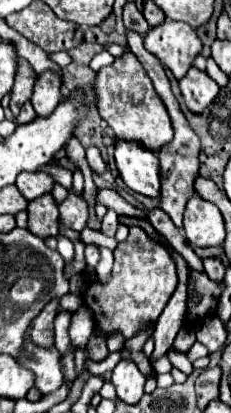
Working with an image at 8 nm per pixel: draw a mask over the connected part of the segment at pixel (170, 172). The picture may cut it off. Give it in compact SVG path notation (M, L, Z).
M128 31L128 47L130 51L136 55L136 59L142 63L142 67L146 69L148 77L152 79L154 83L154 89L156 93L160 95L160 99L164 101L166 105L166 111L172 119L172 129L174 129L174 139L164 145L160 151L158 151L158 159L160 159L160 167L162 167L162 195L160 195L160 209L174 221L174 225L178 225L178 229L182 229L182 213L184 213L184 207L188 203L188 199L194 195L194 179L198 175L198 151L200 151L200 139L198 135L190 129L184 113L180 111L178 107L178 101L174 99L172 91L170 91L170 81L164 73L164 65L160 61L156 61L156 57L152 53L148 53L142 45L142 35L134 33L134 31Z

